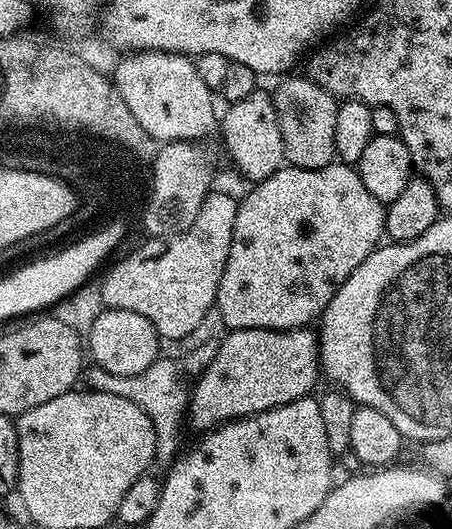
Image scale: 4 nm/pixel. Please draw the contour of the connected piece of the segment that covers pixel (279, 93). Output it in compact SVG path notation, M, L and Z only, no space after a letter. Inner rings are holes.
M291 75L280 80L272 96L280 135L283 137L285 160L292 167L323 168L335 157L333 143L337 101L312 79L303 75L302 77L295 76Z

